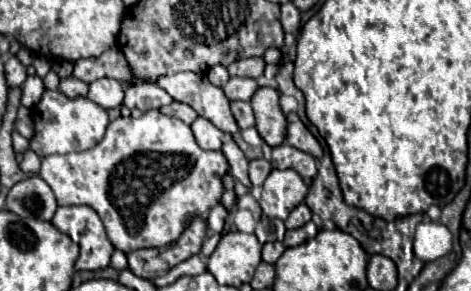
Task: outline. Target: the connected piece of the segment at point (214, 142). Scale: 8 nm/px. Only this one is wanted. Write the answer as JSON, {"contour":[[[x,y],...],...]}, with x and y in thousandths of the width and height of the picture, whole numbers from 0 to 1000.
{"contour":[[[420,399],[412,412],[412,426],[408,426],[408,454],[412,454],[412,474],[416,474],[425,509],[433,509],[433,515],[467,515],[471,454],[446,412]]]}

